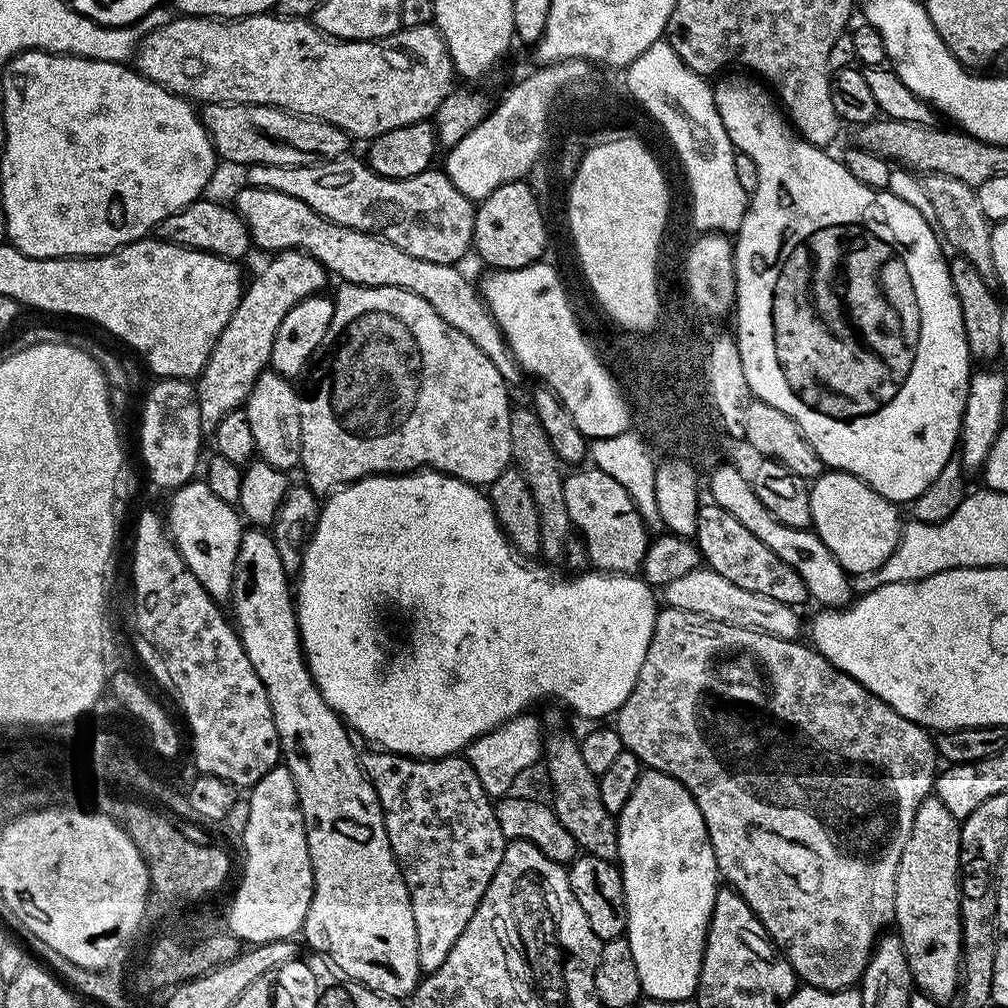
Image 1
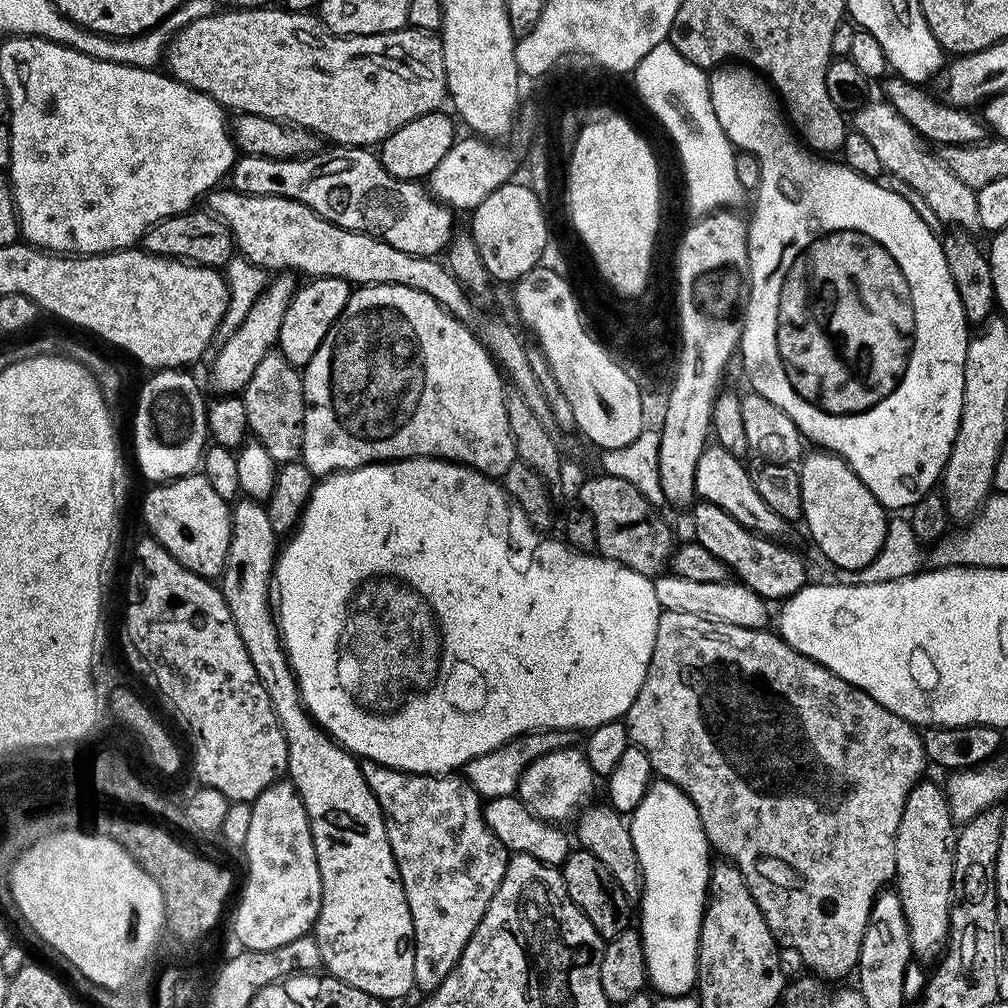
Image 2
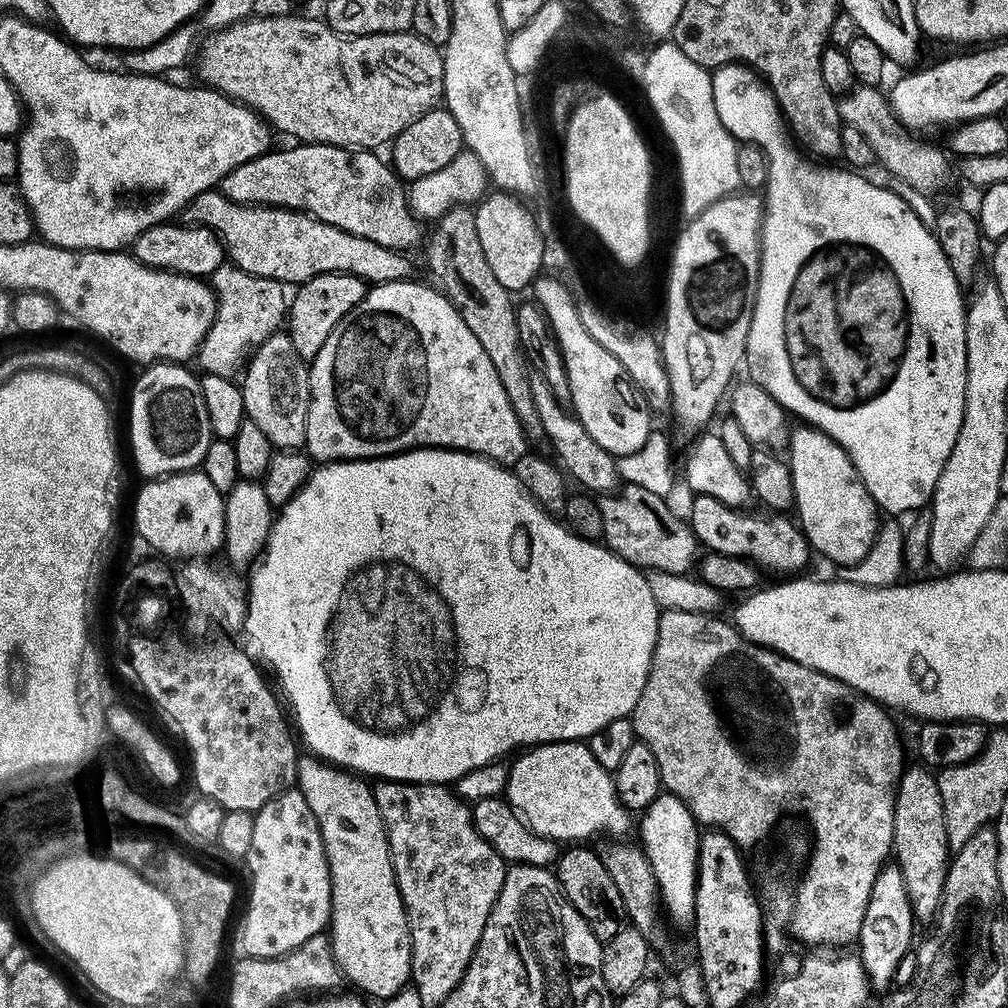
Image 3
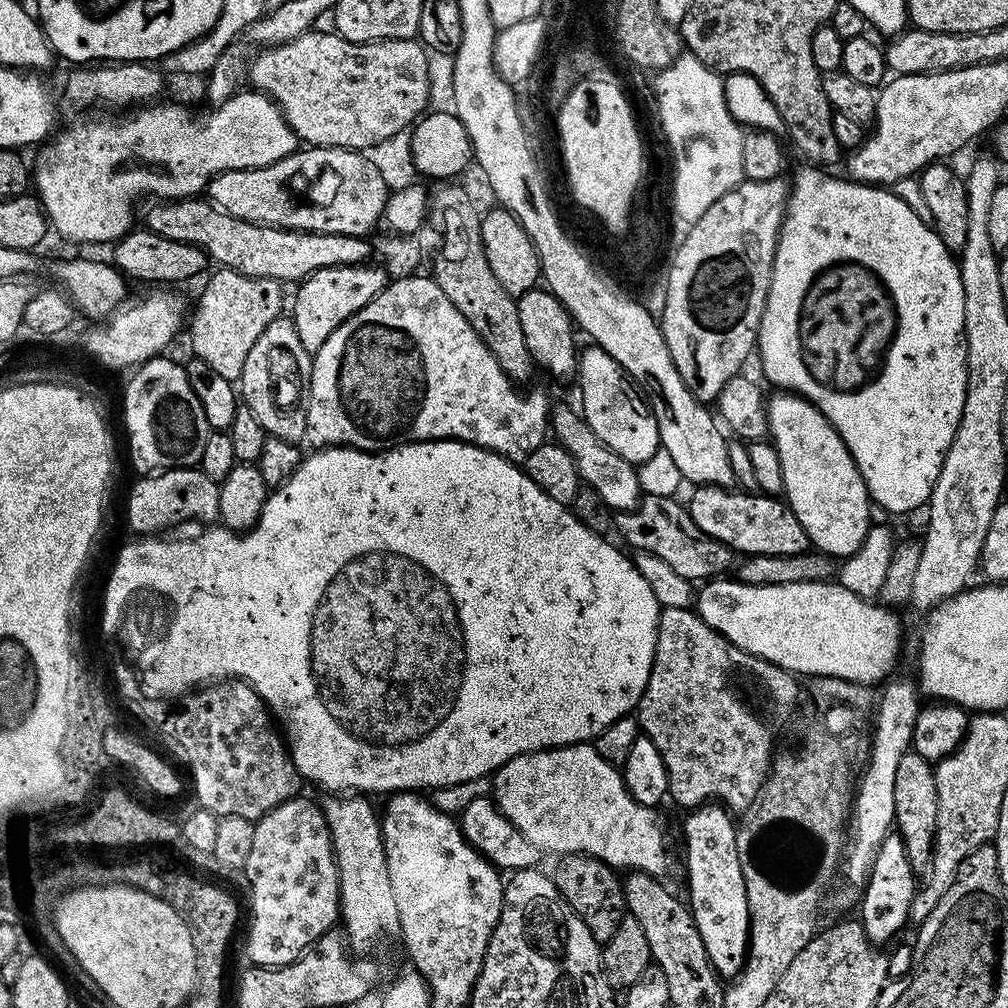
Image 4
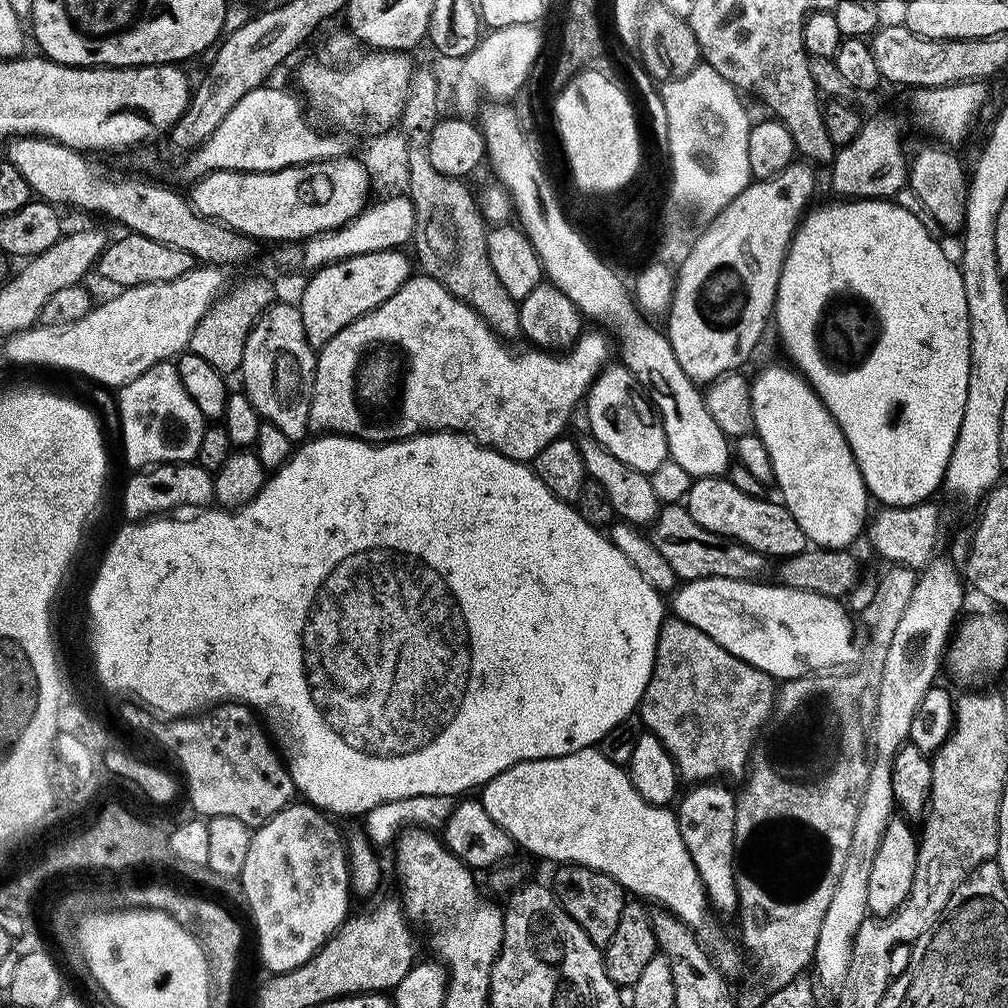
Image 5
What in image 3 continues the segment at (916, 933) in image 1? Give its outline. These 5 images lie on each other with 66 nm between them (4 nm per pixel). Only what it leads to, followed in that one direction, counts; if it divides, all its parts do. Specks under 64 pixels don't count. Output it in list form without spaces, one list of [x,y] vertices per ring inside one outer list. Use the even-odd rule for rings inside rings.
[[[927,766],[920,768],[905,767],[900,782],[896,786],[896,805],[894,806],[894,838],[892,851],[895,863],[902,870],[902,878],[906,878],[906,894],[910,898],[912,915],[917,921],[935,921],[940,910],[940,900],[944,897],[944,883],[948,877],[950,863],[950,849],[946,838],[946,822],[942,810],[942,790],[938,790],[937,773]]]

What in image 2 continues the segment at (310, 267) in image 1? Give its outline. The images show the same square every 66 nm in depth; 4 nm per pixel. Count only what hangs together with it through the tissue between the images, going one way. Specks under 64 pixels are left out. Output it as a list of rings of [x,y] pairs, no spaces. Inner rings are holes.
[[[292,274],[273,275],[242,324],[223,337],[224,345],[215,349],[216,357],[212,360],[212,388],[216,394],[225,397],[243,393],[250,378],[254,378],[254,370],[258,370],[258,362],[262,362],[262,358],[277,347],[286,306],[290,306],[292,295],[298,287],[295,279],[297,277]]]

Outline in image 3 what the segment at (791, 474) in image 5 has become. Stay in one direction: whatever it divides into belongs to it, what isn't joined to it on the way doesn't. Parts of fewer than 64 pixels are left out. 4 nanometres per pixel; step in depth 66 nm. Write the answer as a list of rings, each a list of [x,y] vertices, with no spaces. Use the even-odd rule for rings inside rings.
[[[811,426],[796,427],[791,429],[788,437],[786,456],[794,478],[794,512],[798,523],[804,529],[808,543],[819,555],[821,552],[836,566],[856,564],[866,558],[876,537],[876,503],[838,442]]]

